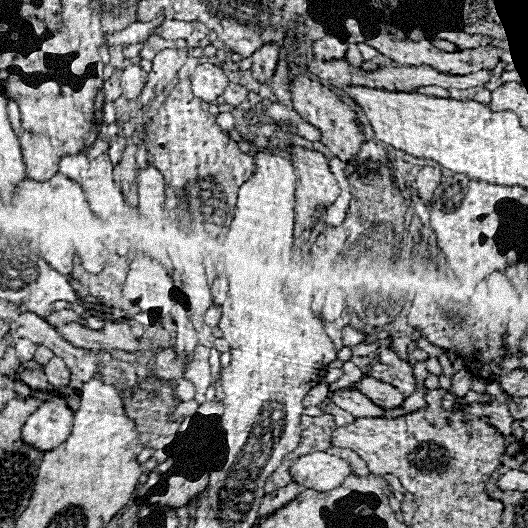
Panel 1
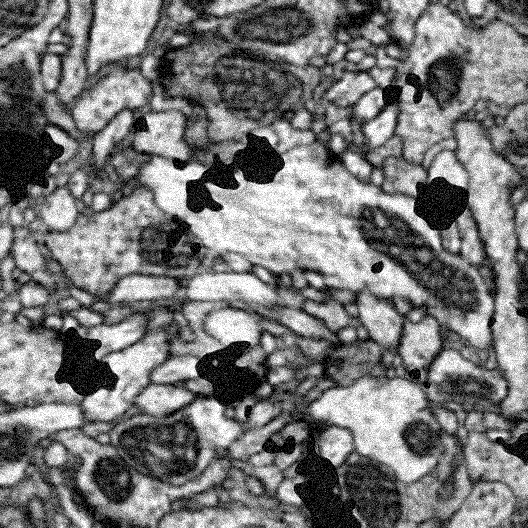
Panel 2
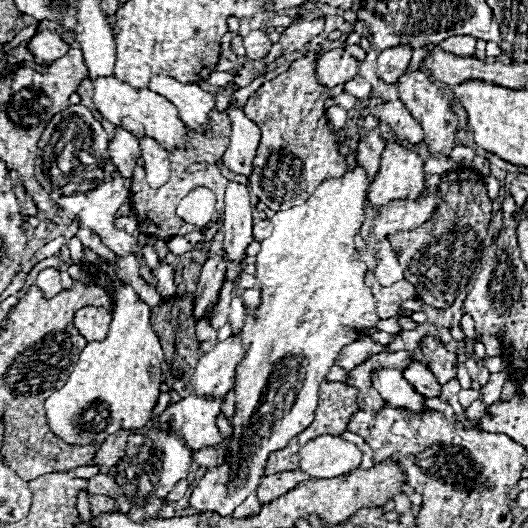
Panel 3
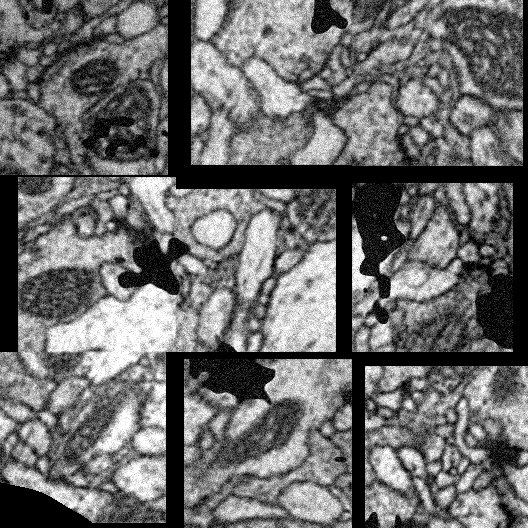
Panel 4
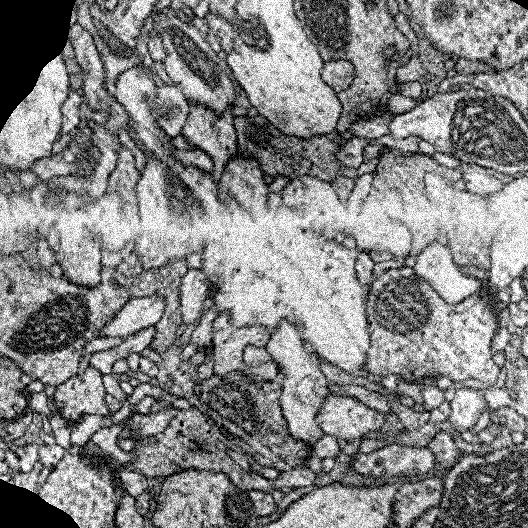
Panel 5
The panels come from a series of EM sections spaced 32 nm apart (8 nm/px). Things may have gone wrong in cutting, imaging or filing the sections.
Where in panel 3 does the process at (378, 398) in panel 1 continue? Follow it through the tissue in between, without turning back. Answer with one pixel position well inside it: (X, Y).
(422, 380)

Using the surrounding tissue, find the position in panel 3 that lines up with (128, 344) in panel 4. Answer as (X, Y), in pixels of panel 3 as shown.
(119, 379)

